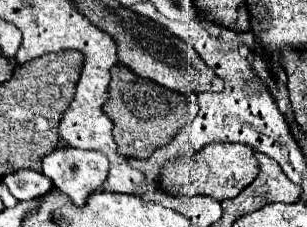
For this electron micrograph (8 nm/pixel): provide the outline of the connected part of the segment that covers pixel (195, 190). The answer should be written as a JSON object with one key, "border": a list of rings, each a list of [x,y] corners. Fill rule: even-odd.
{"border":[[[213,142],[193,156],[179,156],[167,160],[159,170],[157,184],[159,190],[165,194],[173,194],[173,196],[205,194],[221,202],[225,198],[235,198],[245,186],[249,186],[249,182],[255,180],[255,176],[257,176],[257,162],[251,146]]]}

